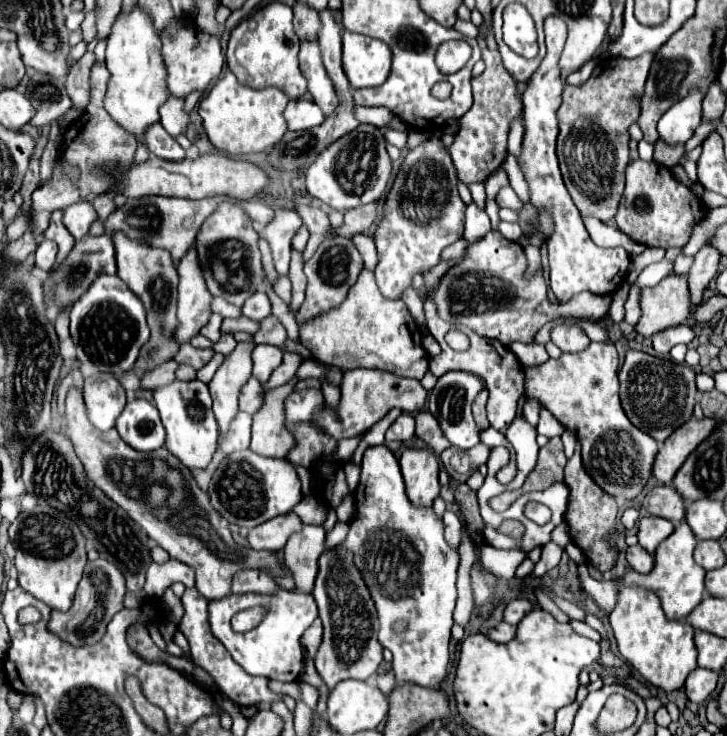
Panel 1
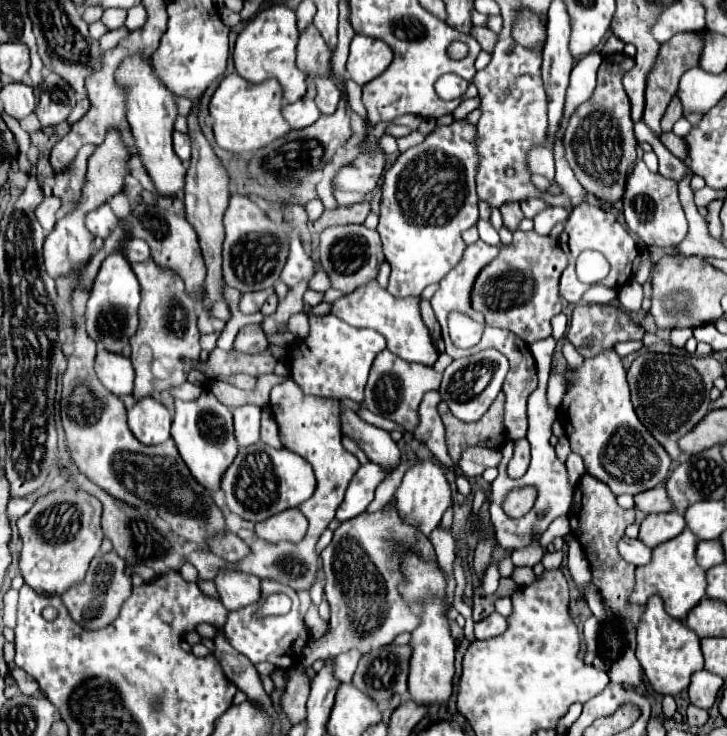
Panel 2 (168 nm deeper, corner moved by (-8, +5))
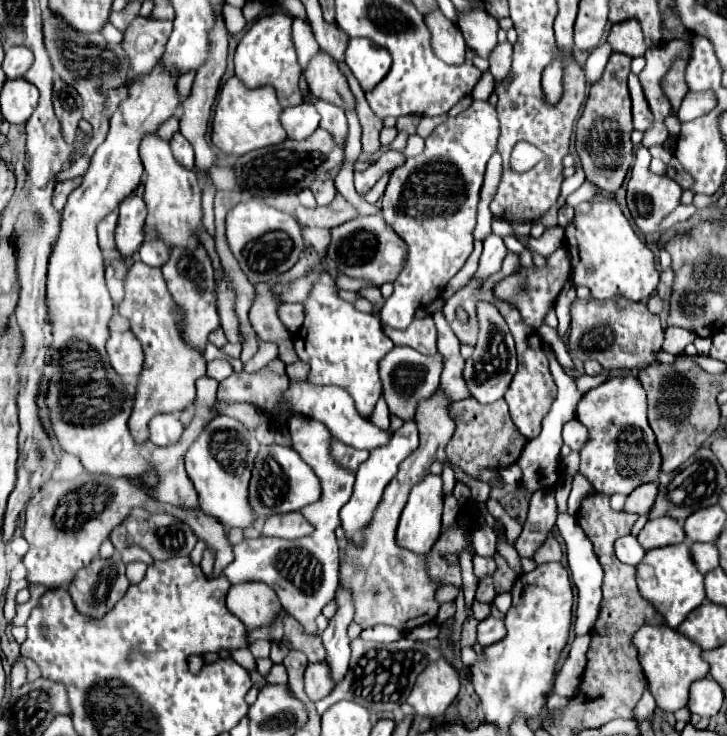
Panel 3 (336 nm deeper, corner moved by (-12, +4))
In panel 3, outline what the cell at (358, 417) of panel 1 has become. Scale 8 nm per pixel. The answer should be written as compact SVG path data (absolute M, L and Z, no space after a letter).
M394 347L382 361L380 361L380 381L382 381L382 395L388 403L388 409L392 415L404 419L404 421L414 421L416 419L416 409L418 403L424 399L430 399L440 381L440 355L436 357L426 357L420 355L418 351L410 347Z

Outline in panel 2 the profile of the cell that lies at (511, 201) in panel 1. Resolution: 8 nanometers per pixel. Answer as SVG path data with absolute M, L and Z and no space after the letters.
M508 202L508 204L500 206L500 214L502 214L504 226L506 226L510 232L516 232L518 226L520 226L520 220L524 218L518 202Z

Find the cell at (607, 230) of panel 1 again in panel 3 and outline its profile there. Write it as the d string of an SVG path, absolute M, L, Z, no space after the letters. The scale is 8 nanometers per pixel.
M602 43L598 45L590 57L586 59L586 65L584 65L584 77L586 77L586 83L588 85L594 85L596 81L600 81L602 73L604 73L604 67L608 63L608 57L610 57L612 49L608 47L608 43Z

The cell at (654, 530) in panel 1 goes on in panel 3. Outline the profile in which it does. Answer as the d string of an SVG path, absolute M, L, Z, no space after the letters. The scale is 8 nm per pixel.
M658 517L658 519L650 519L644 529L638 533L638 541L640 545L648 551L648 549L656 549L662 545L674 545L674 543L682 543L686 539L684 535L684 527L672 519L672 517Z

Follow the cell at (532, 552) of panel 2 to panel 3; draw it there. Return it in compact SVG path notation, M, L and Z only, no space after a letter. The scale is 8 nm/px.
M540 489L530 499L528 519L522 525L522 535L516 541L520 557L534 557L538 547L546 541L548 533L556 523L556 501L554 489Z

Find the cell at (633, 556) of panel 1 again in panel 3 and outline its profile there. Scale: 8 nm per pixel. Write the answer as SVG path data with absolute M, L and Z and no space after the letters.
M624 535L616 541L616 557L626 565L638 565L644 559L646 551L634 535Z

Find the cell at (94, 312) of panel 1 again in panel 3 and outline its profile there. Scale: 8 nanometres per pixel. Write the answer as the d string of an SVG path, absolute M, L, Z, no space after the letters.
M132 195L120 203L120 219L116 227L116 249L122 259L130 259L144 241L146 205L140 197Z

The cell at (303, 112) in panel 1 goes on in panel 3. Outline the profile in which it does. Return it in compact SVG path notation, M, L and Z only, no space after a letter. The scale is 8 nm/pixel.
M312 103L288 107L280 115L280 123L292 139L306 139L320 123L320 115Z

